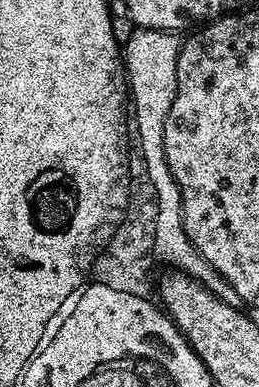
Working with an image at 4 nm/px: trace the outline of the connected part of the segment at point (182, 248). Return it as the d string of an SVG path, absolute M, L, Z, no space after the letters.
M140 27L134 30L132 37L124 44L124 57L134 57L140 55L136 59L146 59L148 67L150 67L150 77L156 77L156 109L154 115L150 111L140 109L139 126L142 130L142 140L147 146L146 159L150 162L151 174L154 177L155 184L158 186L159 200L161 202L158 210L158 241L157 252L159 262L166 262L171 268L180 270L194 278L205 282L213 283L212 290L219 298L225 298L226 303L237 306L241 299L239 294L227 283L220 280L219 274L216 273L208 261L204 260L203 255L192 245L191 239L184 229L184 221L182 220L182 198L180 197L180 188L176 185L176 181L172 177L172 169L168 169L168 161L164 153L164 121L168 121L168 109L172 109L172 101L176 101L176 93L178 92L178 74L176 73L176 65L178 64L178 49L180 39L175 32L157 31L156 29L148 29Z

